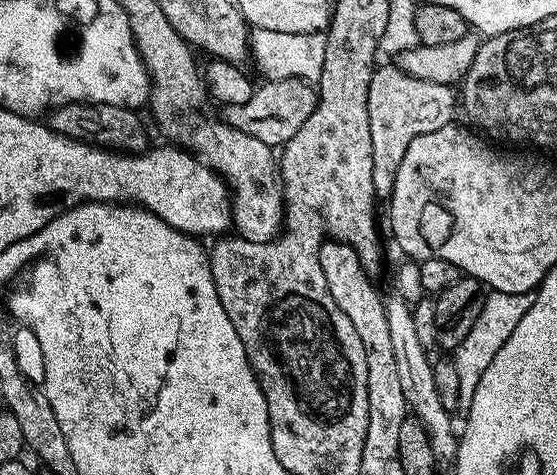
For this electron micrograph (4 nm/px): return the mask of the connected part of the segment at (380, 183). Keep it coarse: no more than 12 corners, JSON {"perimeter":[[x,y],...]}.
{"perimeter":[[395,64],[367,92],[371,180],[392,199],[411,140],[450,125],[452,85]]}

